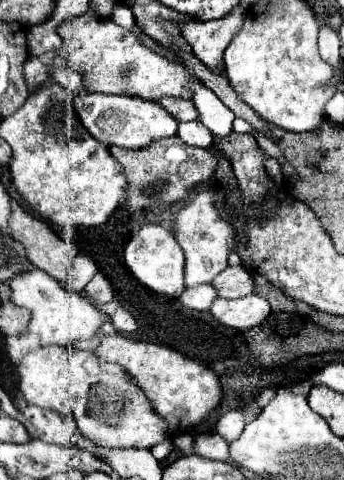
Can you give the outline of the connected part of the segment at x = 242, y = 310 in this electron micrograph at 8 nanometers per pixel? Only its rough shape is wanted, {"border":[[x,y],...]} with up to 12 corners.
{"border":[[258,294],[218,298],[210,312],[241,332],[261,325],[271,311]]}

